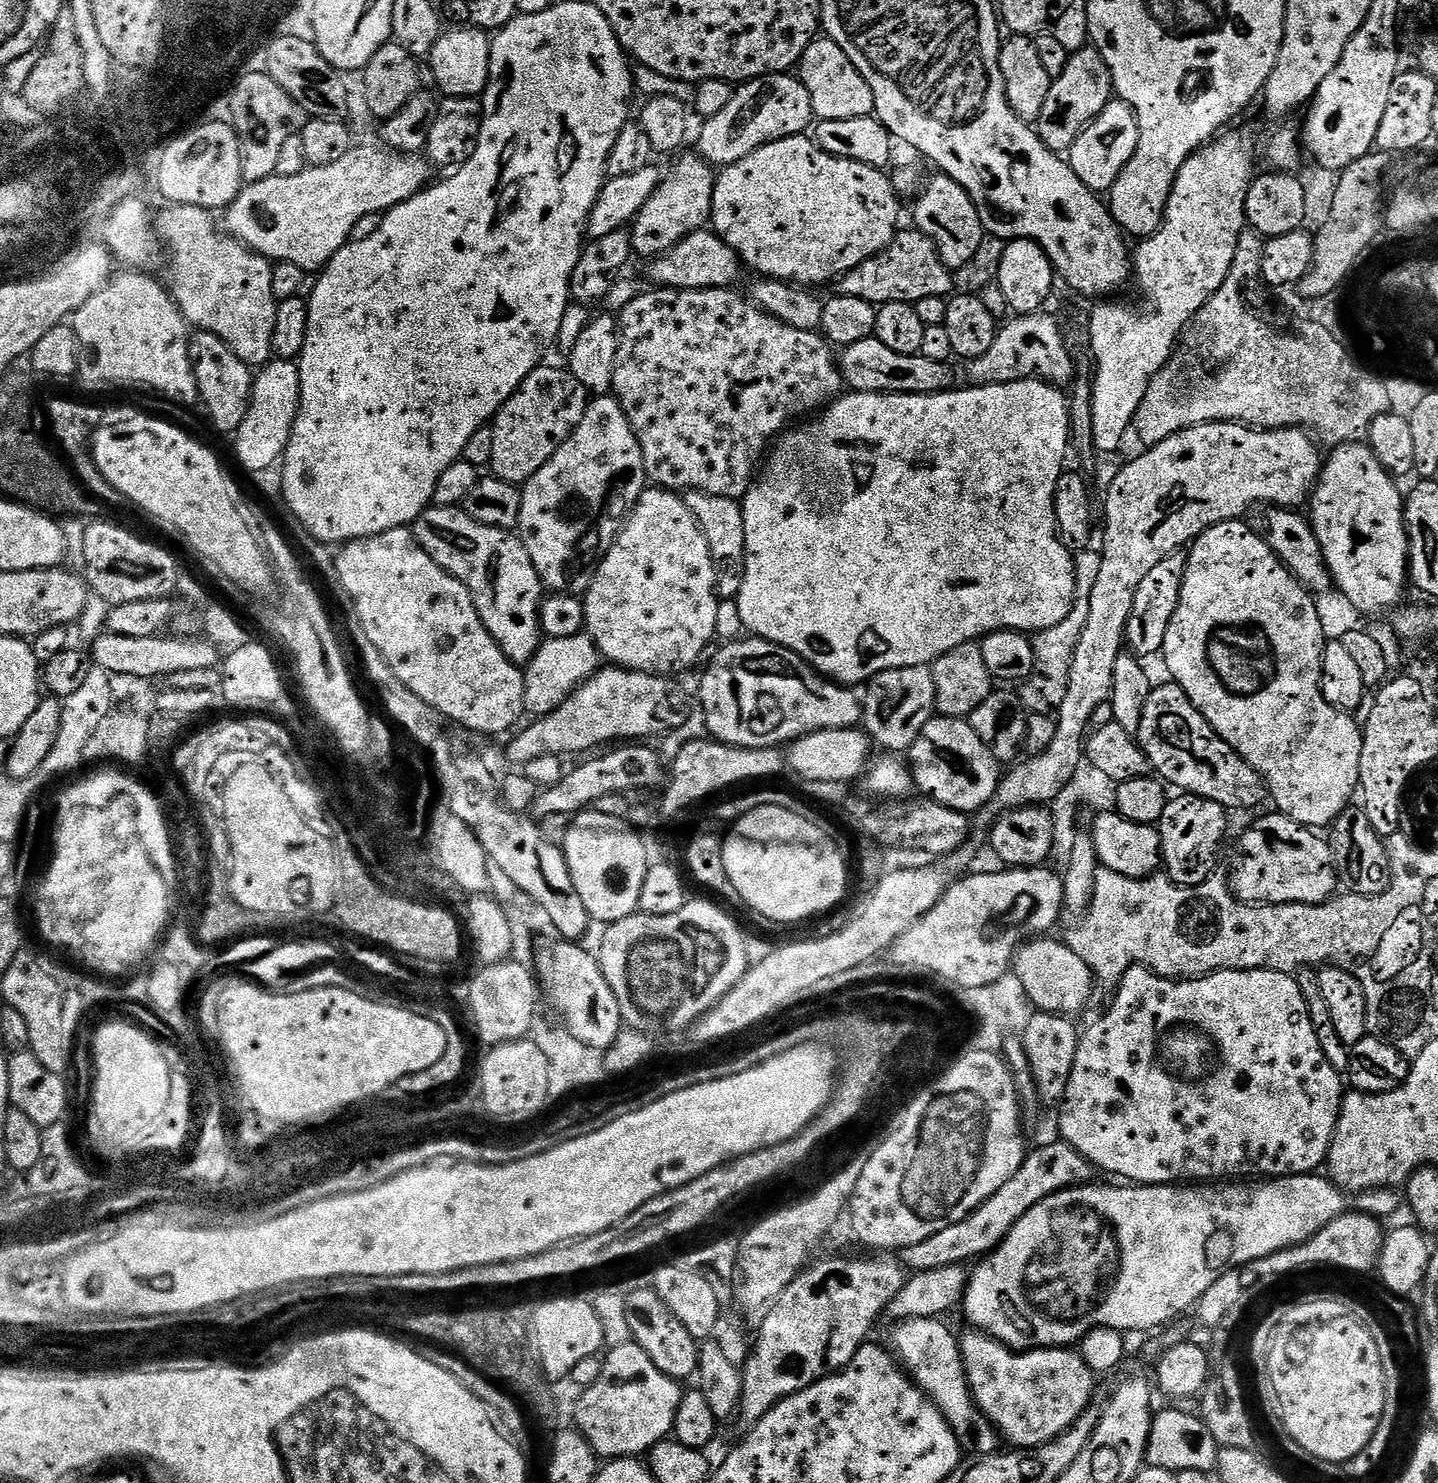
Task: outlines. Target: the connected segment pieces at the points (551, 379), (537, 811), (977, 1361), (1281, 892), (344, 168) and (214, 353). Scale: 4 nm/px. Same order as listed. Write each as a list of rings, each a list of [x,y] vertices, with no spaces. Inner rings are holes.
[[[541,366],[535,368],[522,382],[522,386],[518,386],[516,393],[496,411],[496,415],[491,421],[490,426],[494,430],[491,475],[497,480],[505,480],[517,486],[527,484],[528,479],[534,474],[538,474],[538,470],[542,470],[542,466],[546,466],[546,462],[550,462],[550,458],[554,458],[557,450],[568,441],[572,431],[582,422],[589,403],[590,394],[586,390],[586,386],[582,386],[582,382],[578,382],[578,378],[574,378],[574,374],[568,371],[567,367]]]
[[[616,746],[616,747],[613,747],[611,750],[608,750],[608,751],[613,750],[613,752],[608,752],[605,754],[605,756],[593,755],[591,758],[588,758],[588,759],[593,758],[593,760],[588,760],[585,762],[585,764],[578,765],[577,768],[573,770],[573,772],[572,772],[572,769],[565,771],[564,777],[559,782],[557,782],[557,784],[555,784],[554,786],[550,786],[549,788],[545,788],[543,790],[537,791],[536,797],[533,798],[532,804],[528,807],[527,815],[529,817],[531,817],[531,819],[536,822],[539,822],[539,820],[541,820],[542,818],[547,818],[547,816],[549,816],[550,814],[566,814],[567,816],[575,817],[577,814],[585,811],[585,809],[587,809],[589,806],[595,805],[595,802],[598,798],[606,798],[610,794],[627,793],[629,791],[627,788],[652,788],[661,779],[659,782],[659,784],[660,784],[661,781],[663,781],[666,776],[665,765],[664,766],[660,765],[659,758],[656,757],[655,754],[652,753],[650,749],[648,749],[648,748],[632,748],[632,747],[636,747],[636,746]]]
[[[961,1331],[958,1339],[968,1389],[976,1405],[988,1417],[989,1424],[1009,1440],[1009,1445],[1039,1448],[1049,1440],[1055,1440],[1081,1417],[1097,1377],[1079,1351],[1068,1346],[1017,1350],[987,1332],[967,1331]]]
[[[1271,814],[1256,820],[1240,836],[1240,853],[1230,875],[1232,895],[1243,904],[1324,904],[1338,892],[1336,865],[1332,862],[1332,846],[1323,835],[1288,816]]]
[[[352,146],[342,158],[329,165],[308,166],[305,172],[292,172],[289,176],[277,174],[262,182],[241,187],[234,203],[228,205],[223,213],[224,220],[222,216],[227,235],[233,236],[259,256],[268,257],[269,261],[289,260],[294,262],[294,266],[302,266],[306,274],[319,273],[325,264],[332,261],[334,254],[338,254],[338,250],[352,240],[354,222],[358,222],[358,218],[366,218],[366,214],[375,212],[387,212],[389,208],[423,192],[433,179],[433,169],[423,155],[379,147]]]
[[[193,331],[188,338],[188,357],[194,370],[199,403],[204,403],[212,424],[220,432],[235,434],[246,418],[248,403],[252,397],[253,369],[222,338],[209,332]]]

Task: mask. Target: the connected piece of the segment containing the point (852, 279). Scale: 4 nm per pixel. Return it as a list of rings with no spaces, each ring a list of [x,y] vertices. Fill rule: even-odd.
[[[919,230],[911,231],[897,231],[896,237],[878,255],[866,258],[866,262],[854,266],[854,270],[835,281],[835,291],[877,306],[890,302],[914,306],[922,302],[922,298],[947,297],[953,291],[953,269],[940,261],[938,250],[929,236]]]

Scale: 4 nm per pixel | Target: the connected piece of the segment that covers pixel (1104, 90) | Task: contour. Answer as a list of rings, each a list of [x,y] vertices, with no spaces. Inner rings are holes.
[[[1085,46],[1067,57],[1064,69],[1055,73],[1050,90],[1046,94],[1046,103],[1042,105],[1042,114],[1038,114],[1034,125],[1042,142],[1052,152],[1067,153],[1074,146],[1078,134],[1113,99],[1112,75],[1096,48]]]

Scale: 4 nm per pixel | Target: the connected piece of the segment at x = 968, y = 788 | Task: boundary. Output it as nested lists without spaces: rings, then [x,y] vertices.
[[[937,715],[918,734],[910,749],[910,767],[915,787],[920,788],[927,799],[938,802],[965,814],[973,814],[979,808],[991,805],[1000,785],[1002,765],[990,754],[988,747],[974,734],[967,719],[955,720]]]

